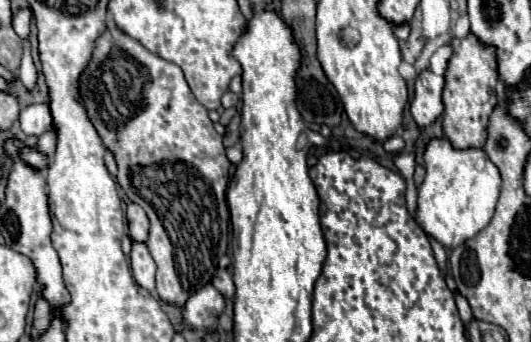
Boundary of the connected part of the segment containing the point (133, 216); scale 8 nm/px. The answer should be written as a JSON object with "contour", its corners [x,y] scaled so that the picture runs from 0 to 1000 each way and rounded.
{"contour":[[[250,588],[239,594],[239,646],[243,646],[243,687],[254,705],[273,705],[281,687],[281,640],[273,617]]]}

